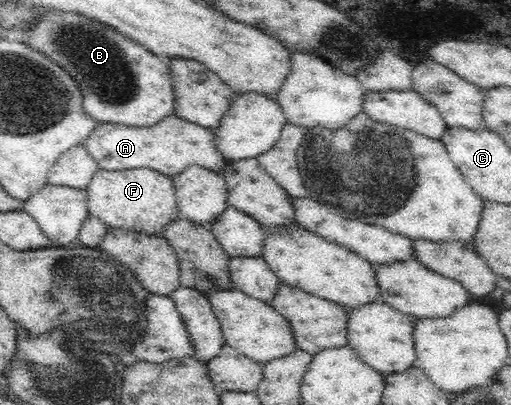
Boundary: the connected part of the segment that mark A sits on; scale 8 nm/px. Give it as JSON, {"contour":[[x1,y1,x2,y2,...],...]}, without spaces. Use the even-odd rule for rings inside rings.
{"contour":[[175,114,151,127,100,123,91,131,87,141,83,142,87,153,96,161,98,169,105,171,147,168,173,178,191,165,198,165,217,175,223,175,226,165,230,162,219,153,215,144,215,131,185,121]]}

